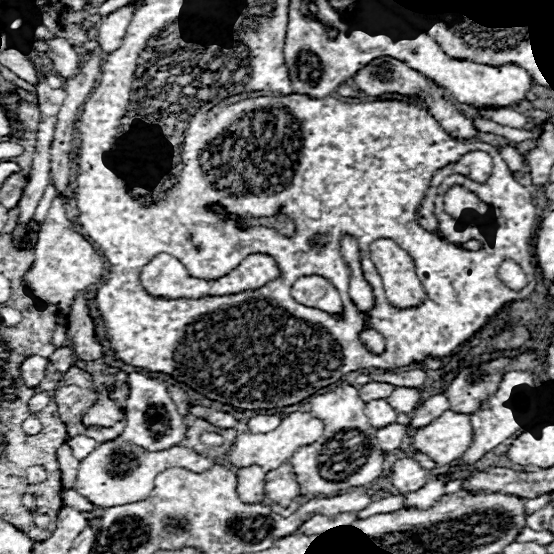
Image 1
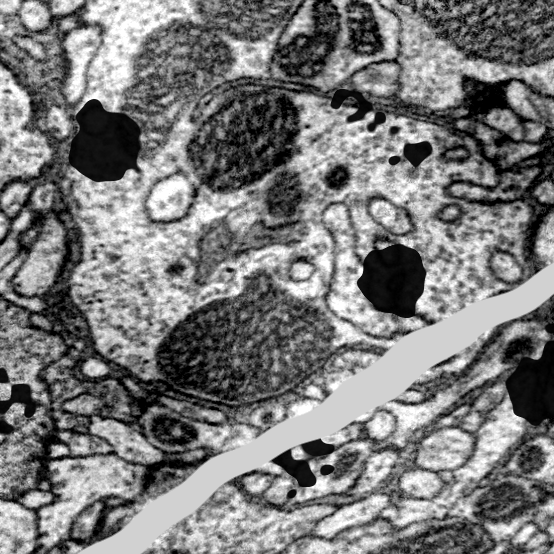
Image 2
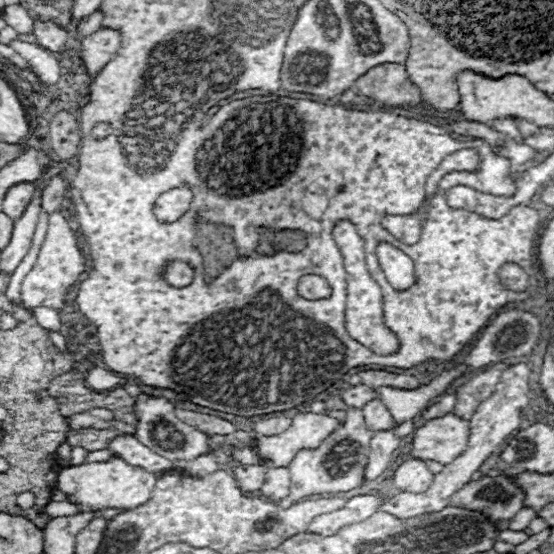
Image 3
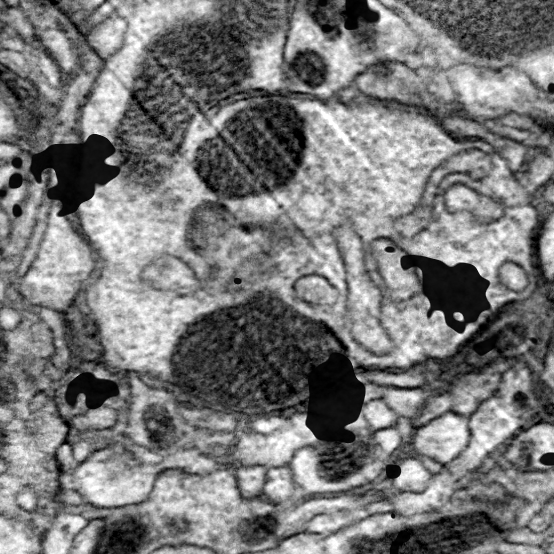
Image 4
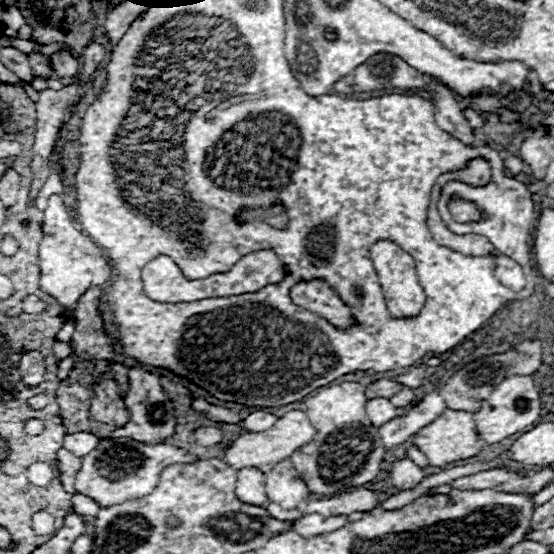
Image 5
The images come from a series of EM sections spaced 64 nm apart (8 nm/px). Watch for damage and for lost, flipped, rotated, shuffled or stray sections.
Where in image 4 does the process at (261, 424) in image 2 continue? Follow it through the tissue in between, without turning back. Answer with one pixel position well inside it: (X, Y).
(262, 426)

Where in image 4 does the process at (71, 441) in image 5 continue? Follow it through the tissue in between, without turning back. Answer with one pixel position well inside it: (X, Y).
(83, 451)

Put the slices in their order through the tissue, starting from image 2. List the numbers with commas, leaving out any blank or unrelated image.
2, 3, 4, 1, 5

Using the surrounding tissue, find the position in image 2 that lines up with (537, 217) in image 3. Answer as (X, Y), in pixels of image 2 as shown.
(532, 209)

